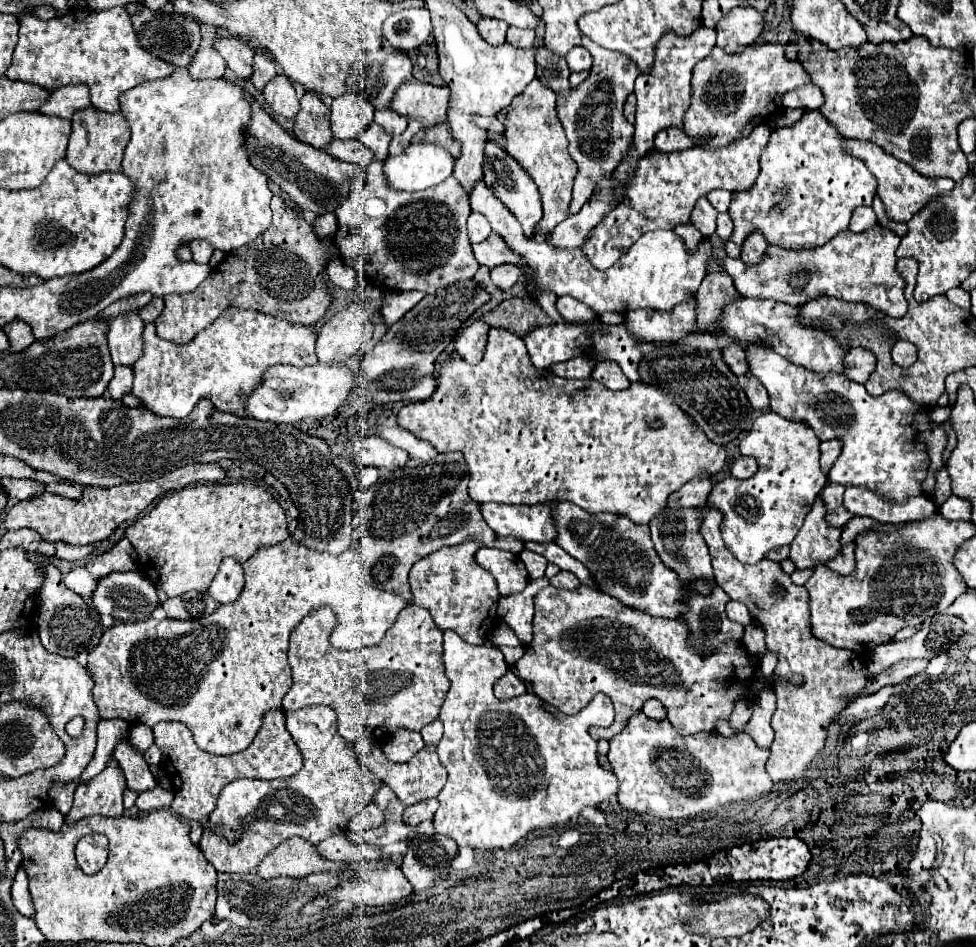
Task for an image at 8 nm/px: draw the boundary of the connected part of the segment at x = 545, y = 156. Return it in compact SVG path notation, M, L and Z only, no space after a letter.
M534 79L510 107L498 113L502 119L502 125L506 127L504 139L506 139L506 153L512 155L534 179L534 183L540 189L543 217L536 225L534 233L546 237L558 223L563 221L570 209L572 199L572 185L576 179L576 163L570 159L568 153L568 139L562 131L562 123L558 123L556 117L556 95L550 91L550 87L544 87L538 79Z

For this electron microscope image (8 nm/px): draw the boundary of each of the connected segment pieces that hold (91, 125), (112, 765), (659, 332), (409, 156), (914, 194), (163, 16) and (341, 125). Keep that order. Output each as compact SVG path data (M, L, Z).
M88 107L78 111L72 117L72 135L66 151L66 161L82 173L104 173L104 171L120 171L122 153L130 139L130 129L122 113L104 113L96 107Z
M110 757L106 767L94 779L80 783L76 787L74 805L66 813L66 825L74 825L90 815L120 817L124 811L122 807L124 789L126 789L126 777L122 775L118 761Z
M694 301L680 303L674 311L650 311L638 309L624 315L626 329L638 341L678 341L680 337L694 333Z
M412 143L400 155L384 161L386 185L392 191L422 191L452 175L454 159L442 147Z
M844 137L842 139L842 149L856 157L856 159L862 159L864 165L868 167L868 171L876 177L876 183L878 183L878 197L882 199L884 207L886 207L886 213L892 221L898 221L898 223L908 223L912 219L914 213L918 213L932 197L936 195L944 195L946 191L952 191L954 189L954 181L952 179L928 179L924 175L918 175L910 165L894 159L892 155L886 155L886 151L882 151L882 147L878 145L872 145L872 143L866 143L862 139L850 139L850 137Z
M128 3L126 11L130 13L132 27L138 35L142 49L150 51L152 55L156 55L176 67L186 67L190 63L192 55L196 53L196 49L200 45L200 27L192 15L180 15L170 9L152 11L152 9L144 7L142 3Z
M346 93L342 97L332 99L332 135L336 139L356 139L366 125L370 125L374 107L362 97L354 93Z

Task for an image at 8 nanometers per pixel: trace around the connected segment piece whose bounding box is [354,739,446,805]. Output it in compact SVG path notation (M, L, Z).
M358 739L356 741L356 755L358 761L376 777L380 777L394 793L396 797L404 803L404 805L414 805L420 803L424 799L436 797L440 793L440 789L446 783L446 767L442 767L438 755L436 755L436 747L424 747L422 751L418 751L410 761L406 763L392 763L384 757L382 749L378 745L372 745L370 739Z

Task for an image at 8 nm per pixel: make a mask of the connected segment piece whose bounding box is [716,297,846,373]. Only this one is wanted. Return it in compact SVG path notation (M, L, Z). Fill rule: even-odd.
M742 297L738 303L732 303L730 307L726 307L726 311L722 313L720 325L716 329L726 335L734 335L736 339L750 339L758 343L766 341L774 347L776 353L806 369L814 369L818 373L828 373L828 371L842 373L842 359L846 351L840 349L838 343L830 339L826 333L800 325L798 307L770 301L770 299L756 301L756 299Z

